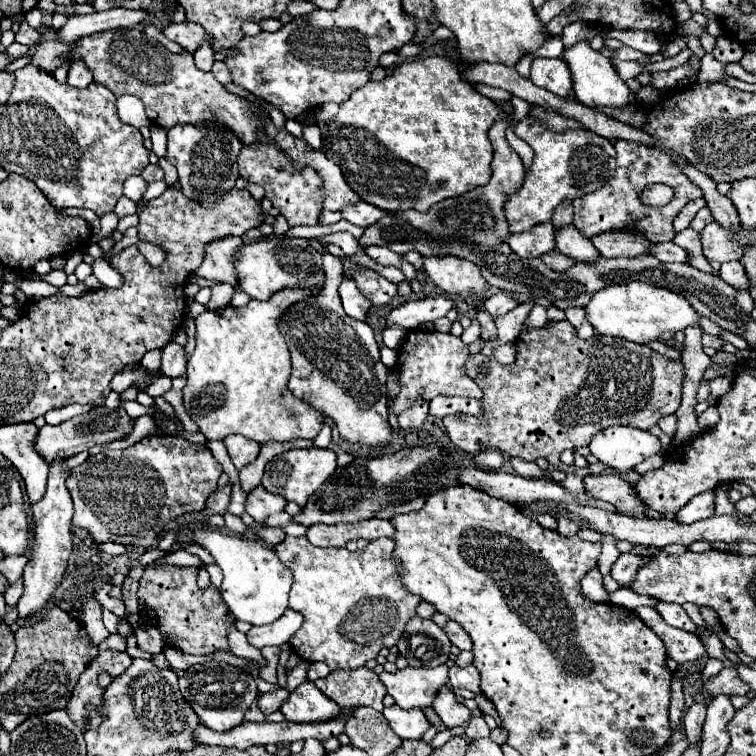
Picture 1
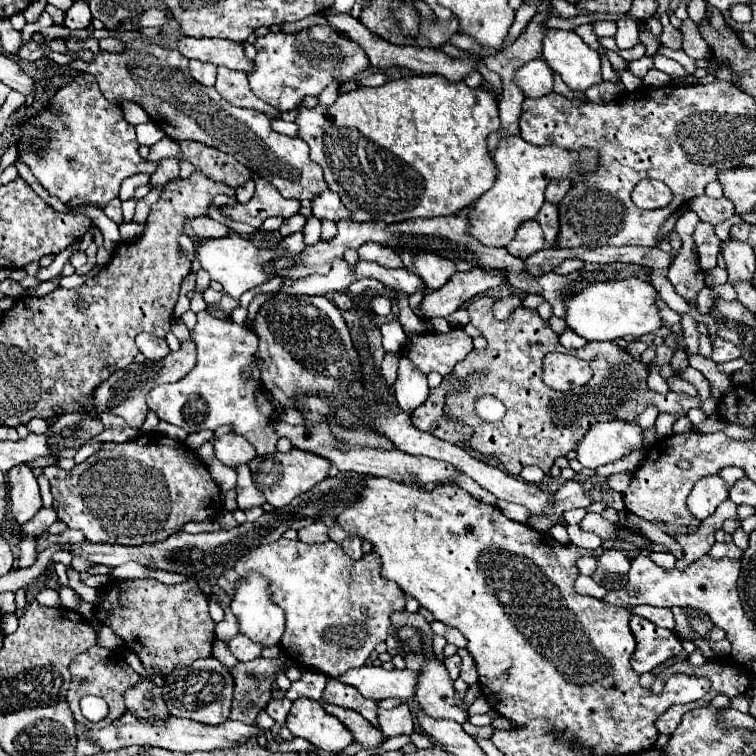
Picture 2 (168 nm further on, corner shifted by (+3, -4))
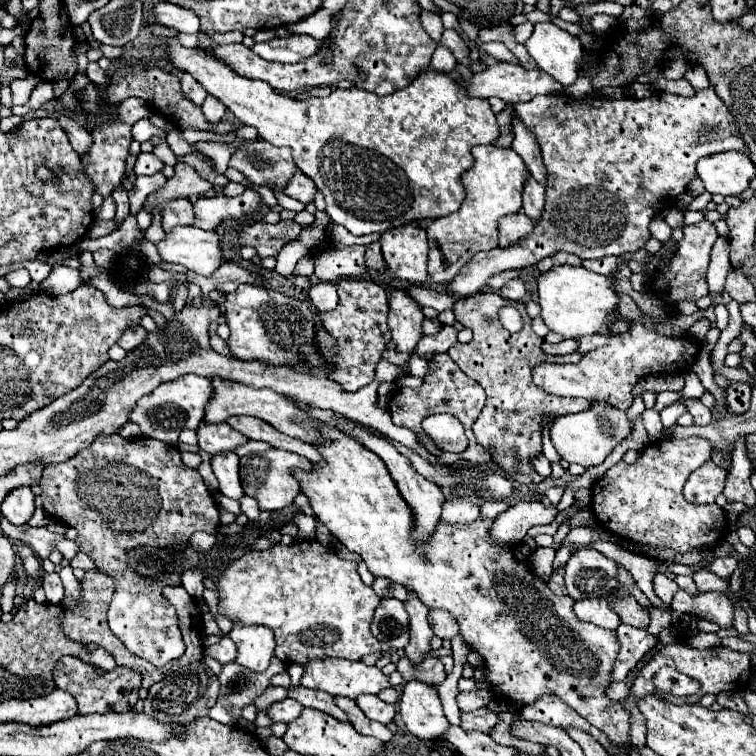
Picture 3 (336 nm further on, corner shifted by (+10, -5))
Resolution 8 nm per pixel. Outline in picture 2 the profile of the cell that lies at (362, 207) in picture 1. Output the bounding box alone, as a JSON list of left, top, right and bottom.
[313,191,351,221]

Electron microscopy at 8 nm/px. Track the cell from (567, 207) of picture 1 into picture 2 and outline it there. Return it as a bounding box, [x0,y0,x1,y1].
[545,179,571,205]

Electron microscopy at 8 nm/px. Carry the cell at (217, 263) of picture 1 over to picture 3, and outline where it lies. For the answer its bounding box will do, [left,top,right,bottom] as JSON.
[162,198,194,230]

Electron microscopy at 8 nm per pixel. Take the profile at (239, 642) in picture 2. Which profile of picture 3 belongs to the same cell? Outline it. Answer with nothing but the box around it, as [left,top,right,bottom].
[204,636,236,664]

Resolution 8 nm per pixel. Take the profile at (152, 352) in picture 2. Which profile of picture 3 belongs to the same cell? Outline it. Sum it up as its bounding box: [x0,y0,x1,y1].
[118,324,146,350]

